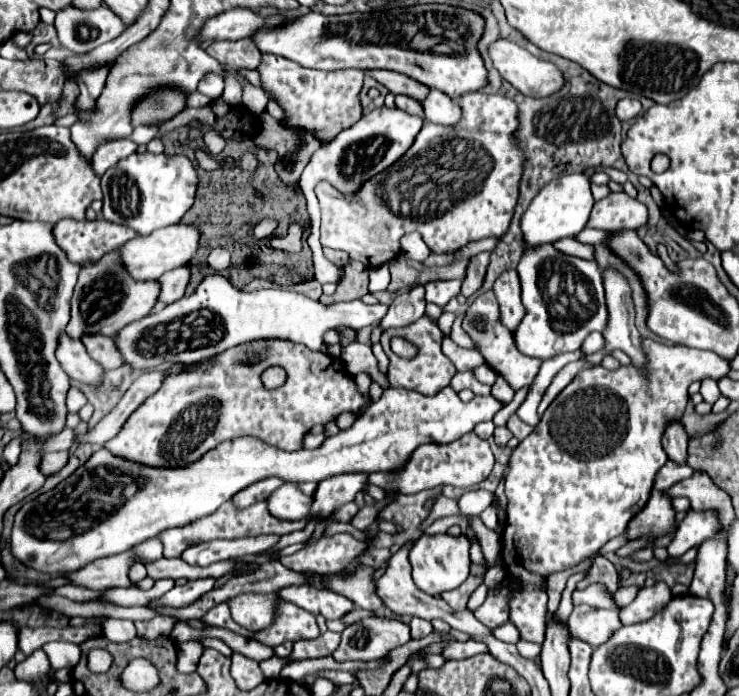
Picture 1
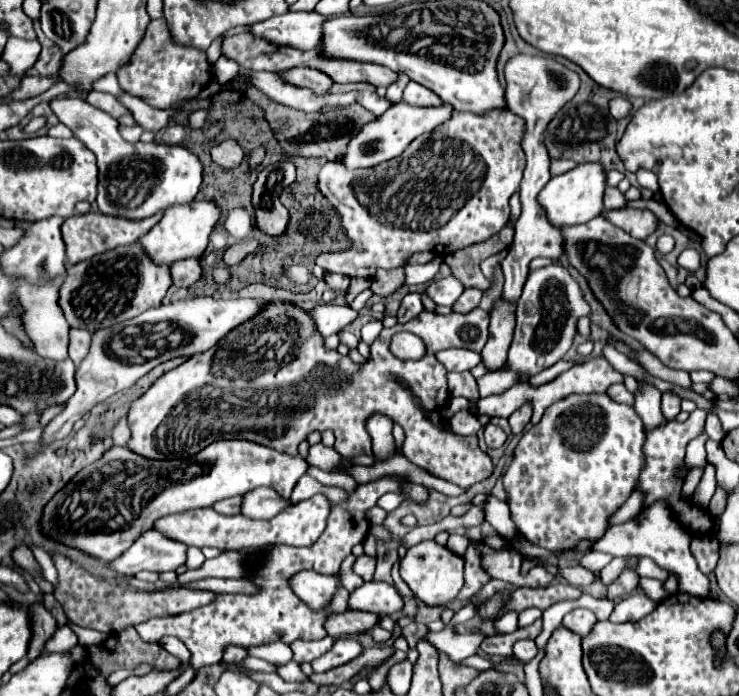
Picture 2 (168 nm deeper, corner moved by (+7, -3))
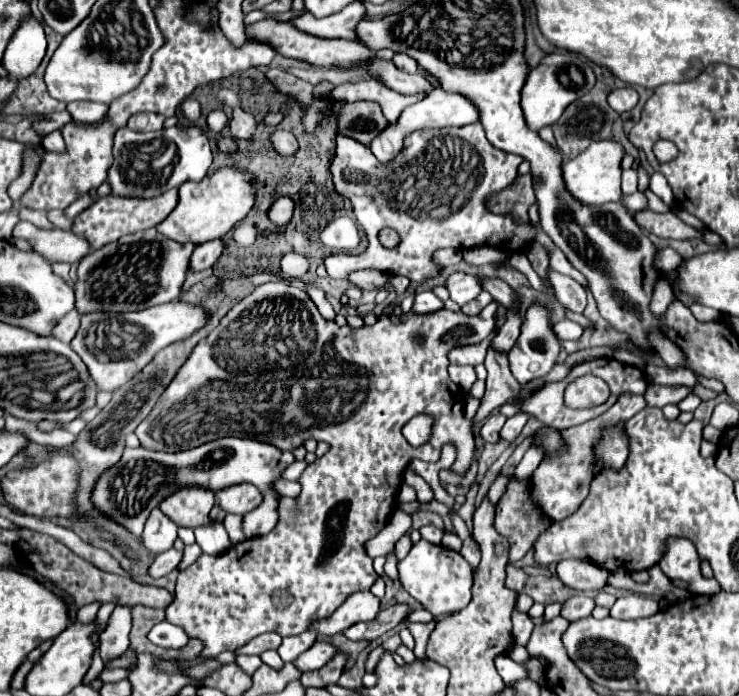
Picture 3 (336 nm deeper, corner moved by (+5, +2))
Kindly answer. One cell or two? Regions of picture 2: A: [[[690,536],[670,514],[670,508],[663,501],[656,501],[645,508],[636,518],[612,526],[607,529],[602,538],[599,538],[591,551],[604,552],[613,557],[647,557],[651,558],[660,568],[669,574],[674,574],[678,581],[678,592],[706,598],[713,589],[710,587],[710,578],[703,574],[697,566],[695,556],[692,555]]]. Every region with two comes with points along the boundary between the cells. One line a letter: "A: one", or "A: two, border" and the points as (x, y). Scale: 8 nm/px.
A: one

